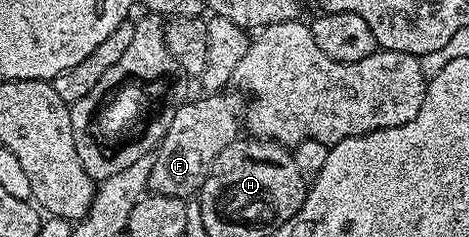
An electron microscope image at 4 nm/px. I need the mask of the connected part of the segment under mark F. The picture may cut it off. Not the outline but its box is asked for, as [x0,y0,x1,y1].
[148,92,245,199]

